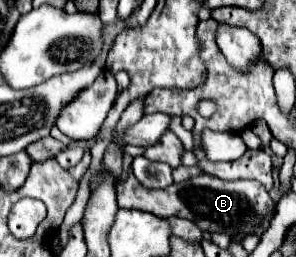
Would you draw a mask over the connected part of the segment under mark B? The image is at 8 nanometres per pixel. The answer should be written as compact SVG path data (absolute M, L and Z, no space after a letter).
M129 174L127 180L119 180L115 188L117 188L119 208L137 208L143 212L151 212L159 218L171 218L171 216L187 218L195 222L203 232L209 232L209 234L223 232L231 238L253 234L263 224L263 220L275 214L275 202L271 200L265 186L255 180L227 182L215 176L201 174L183 184L171 184L165 190L147 190L137 182L133 174Z

